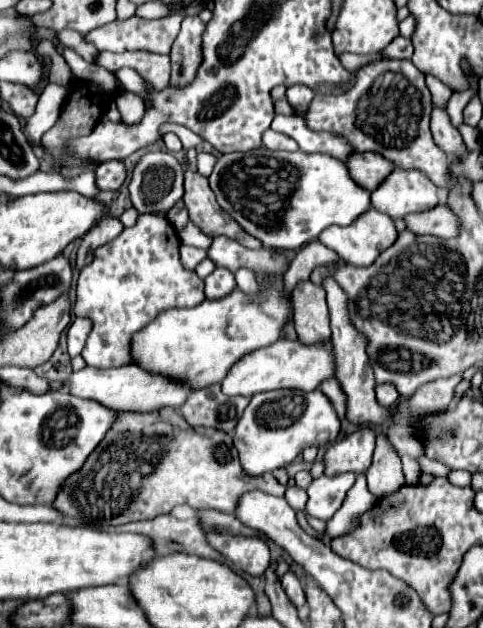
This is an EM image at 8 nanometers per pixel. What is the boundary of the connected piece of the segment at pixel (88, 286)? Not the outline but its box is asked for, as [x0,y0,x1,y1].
[75,214,205,368]

